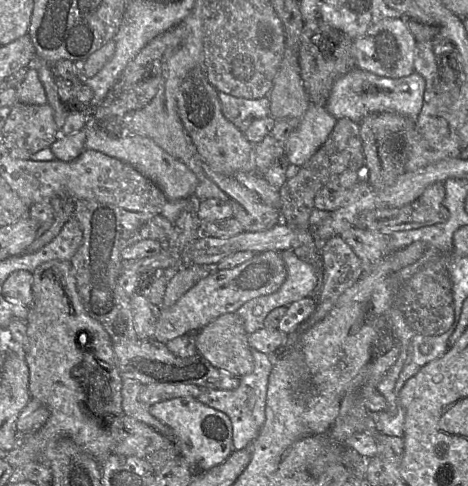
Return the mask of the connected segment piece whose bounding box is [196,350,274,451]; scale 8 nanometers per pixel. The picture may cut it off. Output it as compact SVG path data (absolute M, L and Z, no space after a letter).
M252 350L254 369L251 373L240 377L240 384L234 390L202 388L196 398L203 404L225 413L232 424L233 450L238 451L250 447L265 422L265 408L269 376L274 364L273 356Z

